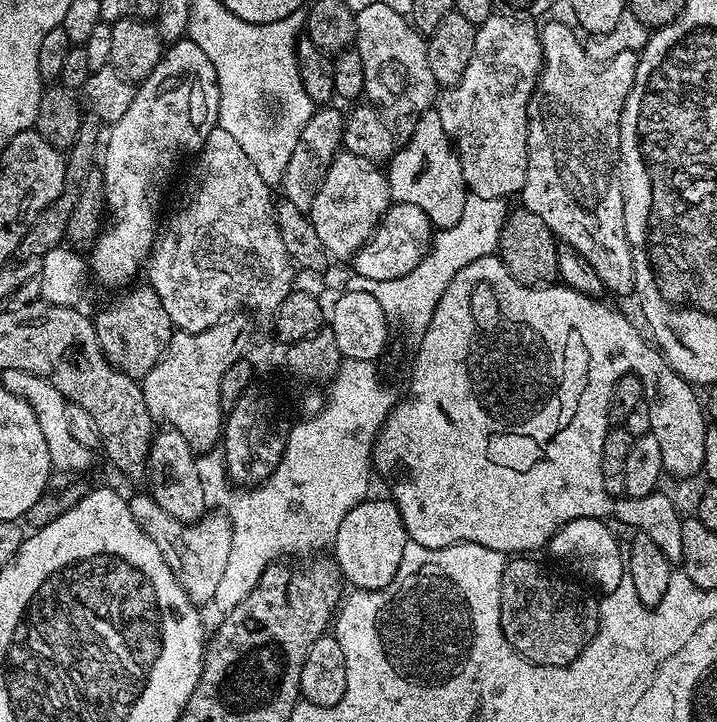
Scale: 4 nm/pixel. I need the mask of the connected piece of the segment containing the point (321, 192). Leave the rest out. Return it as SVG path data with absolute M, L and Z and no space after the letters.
M337 151L330 166L323 169L310 209L314 231L329 257L347 261L355 256L376 231L389 203L387 175L366 158Z

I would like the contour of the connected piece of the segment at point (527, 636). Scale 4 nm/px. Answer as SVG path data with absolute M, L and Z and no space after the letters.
M512 558L502 570L500 587L500 625L506 642L531 664L564 668L577 660L596 636L602 614L601 605L576 584L555 576L536 558Z

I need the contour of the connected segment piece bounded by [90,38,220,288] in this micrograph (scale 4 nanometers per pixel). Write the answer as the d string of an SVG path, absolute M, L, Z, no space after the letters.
M187 38L182 40L175 40L173 44L167 45L163 49L158 66L154 66L154 70L147 78L139 81L138 87L132 93L132 101L130 102L130 110L126 110L126 114L122 114L122 118L118 118L116 124L111 125L108 136L108 145L103 145L102 169L104 172L104 188L105 188L105 202L107 204L107 215L110 219L107 221L106 227L96 237L94 243L91 245L92 258L90 256L90 272L94 274L102 283L108 288L116 288L119 284L124 284L127 280L132 280L136 276L136 271L141 271L142 265L147 261L150 252L150 245L153 243L154 235L152 231L156 228L156 219L160 216L160 203L164 200L164 187L168 184L168 179L172 176L172 171L180 164L180 159L183 156L189 158L195 157L204 149L206 138L213 132L220 123L220 87L218 86L218 78L214 66L210 62L210 58L206 58L206 54L202 50L202 46L198 46Z

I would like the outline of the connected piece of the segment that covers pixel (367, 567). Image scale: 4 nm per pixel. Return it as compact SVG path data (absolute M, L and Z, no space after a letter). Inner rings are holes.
M390 498L372 499L361 500L354 510L350 510L350 514L346 514L346 518L342 518L334 541L334 563L341 577L361 592L373 592L387 586L398 574L402 554L410 543L396 503Z

